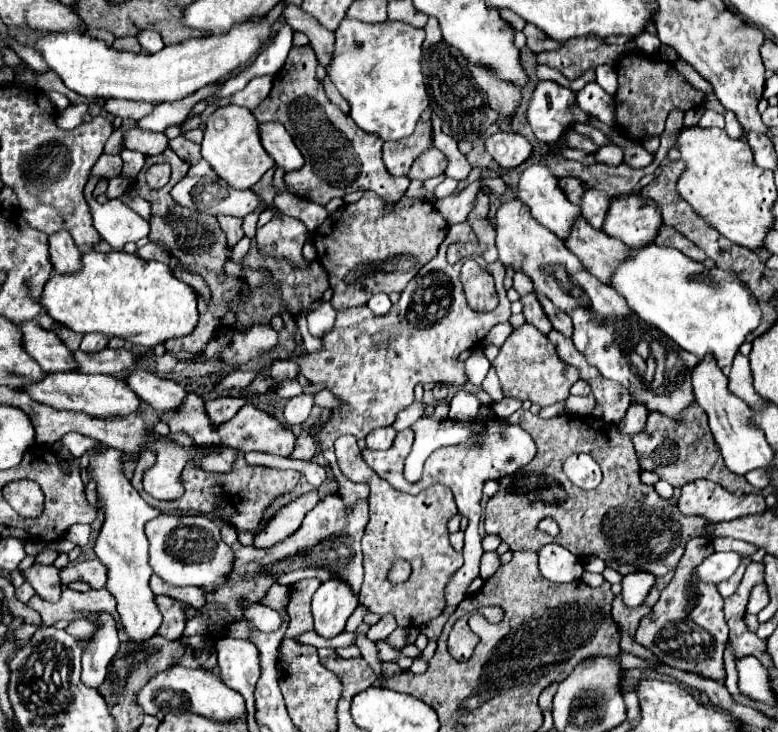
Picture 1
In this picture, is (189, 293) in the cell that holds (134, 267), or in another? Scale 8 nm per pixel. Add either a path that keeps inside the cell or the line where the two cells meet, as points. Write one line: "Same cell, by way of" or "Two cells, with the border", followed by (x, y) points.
Same cell, by way of (162, 292)

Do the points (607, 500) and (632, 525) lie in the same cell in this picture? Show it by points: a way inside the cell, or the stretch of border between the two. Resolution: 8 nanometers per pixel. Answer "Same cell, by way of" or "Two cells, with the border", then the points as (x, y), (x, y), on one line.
Same cell, by way of (623, 508)

